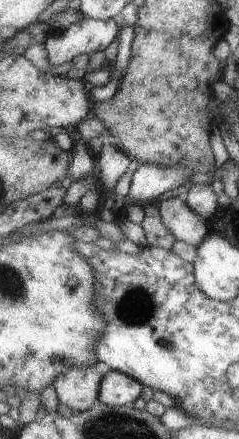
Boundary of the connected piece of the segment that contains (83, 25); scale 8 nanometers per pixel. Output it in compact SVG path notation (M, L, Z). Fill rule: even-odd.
M83 17L66 30L54 31L46 41L48 60L53 65L71 62L81 54L91 56L107 50L117 40L119 26L116 20L100 20Z

